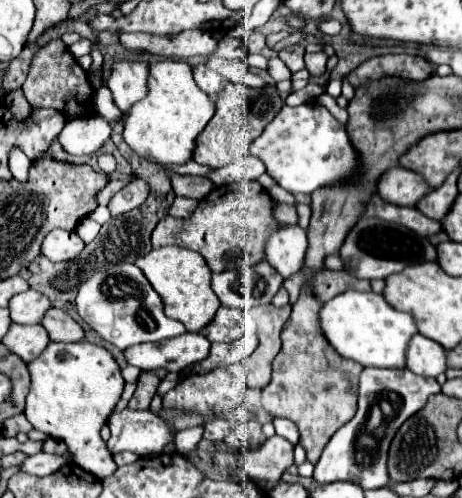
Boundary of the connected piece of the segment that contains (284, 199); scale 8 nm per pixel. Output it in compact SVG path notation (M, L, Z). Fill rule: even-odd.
M275 186L272 188L269 194L274 201L296 205L294 196L286 190L282 189L280 186Z

